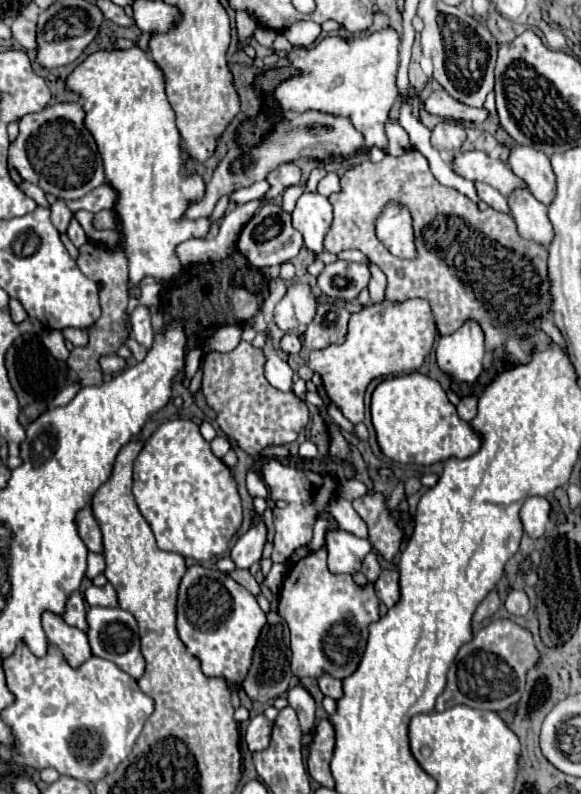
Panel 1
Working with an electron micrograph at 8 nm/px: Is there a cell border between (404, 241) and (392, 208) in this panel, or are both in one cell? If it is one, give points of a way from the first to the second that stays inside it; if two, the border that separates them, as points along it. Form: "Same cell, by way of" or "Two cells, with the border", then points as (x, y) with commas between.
Same cell, by way of (386, 219)

